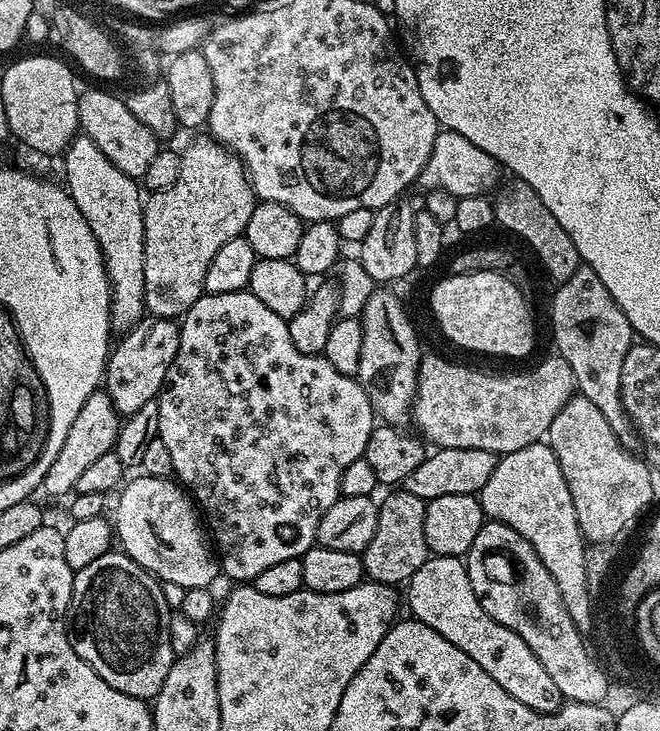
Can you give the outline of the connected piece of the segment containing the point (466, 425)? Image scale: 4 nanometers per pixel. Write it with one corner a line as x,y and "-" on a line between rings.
552,354
549,360
542,361
533,372
512,372
509,376
495,376
492,372
467,368
464,364
451,364
440,356
425,355
420,362
416,398
412,402
410,416
414,424
416,420
420,427
419,435
436,448
490,450
503,454
543,441
547,437
550,422
554,422
554,414
566,406
576,391
575,376
559,354

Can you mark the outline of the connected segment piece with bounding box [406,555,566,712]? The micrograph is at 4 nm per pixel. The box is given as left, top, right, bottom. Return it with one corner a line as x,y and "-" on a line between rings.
429,555
427,562
407,581
407,588
406,607
413,617
430,626
430,630
438,630
438,634
442,634
446,642
454,642
458,650
470,654
506,694
518,698
522,706
530,706
535,712
556,712
564,707
563,694
554,686
550,674
546,674
546,666
534,658
534,650
530,650
514,630
502,626
502,622
482,610
482,602
478,602
478,594
474,594
474,586
470,586
467,563
461,557

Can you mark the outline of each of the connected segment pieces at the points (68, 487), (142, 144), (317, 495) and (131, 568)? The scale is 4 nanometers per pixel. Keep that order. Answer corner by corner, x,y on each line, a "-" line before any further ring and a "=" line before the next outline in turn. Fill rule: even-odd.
97,390
94,394
90,394
90,398
86,398
86,406
82,406
82,410
76,412
74,422
66,434
66,442
62,442
62,450
58,450
58,458
54,458
50,470
46,470
42,492
48,496
67,497
75,489
78,477
97,458
102,458
102,454
115,449
121,423
122,417
112,399
108,397
107,391
=
92,86
89,92
86,90
80,92
80,101
78,102
78,118
80,119
79,131
88,136
122,170
122,174
133,178
143,178
146,169
150,167
150,162
154,159
154,154
161,151
161,141
152,133
150,126
142,126
134,114
130,114
127,103
120,100
112,92
103,92
103,87
=
247,290
200,296
198,302
194,302
194,306
190,306
190,310
184,313
179,326
178,354
174,354
174,362
166,374
164,387
160,389
158,397
158,439
166,442
166,450
170,450
175,479
187,489
193,501
202,509
223,575
236,580
232,582
255,582
262,570
275,566
277,562
286,562
286,558
299,560
316,544
318,522
322,522
326,510
330,510
330,506
334,506
334,502
341,497
340,483
346,466
361,459
366,450
366,442
370,442
374,427
372,403
355,376
338,374
338,370
334,370
334,366
330,366
330,362
322,354
302,354
302,350
298,350
290,338
288,321
274,314
274,310
270,310
262,302
258,302
258,298
254,298
254,294
=
109,550
74,573
68,607
70,646
114,690
145,702
162,690
174,653
170,646
170,607
165,585
123,550

